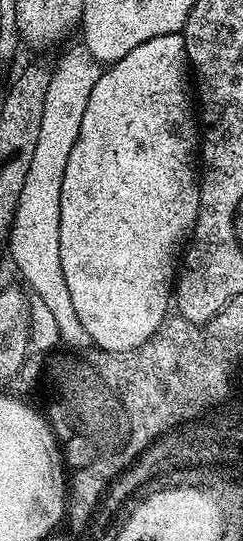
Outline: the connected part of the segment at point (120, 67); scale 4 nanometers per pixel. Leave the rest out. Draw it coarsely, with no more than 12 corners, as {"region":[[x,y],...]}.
{"region":[[182,33],[110,63],[61,180],[100,350],[156,337],[199,215]]}

